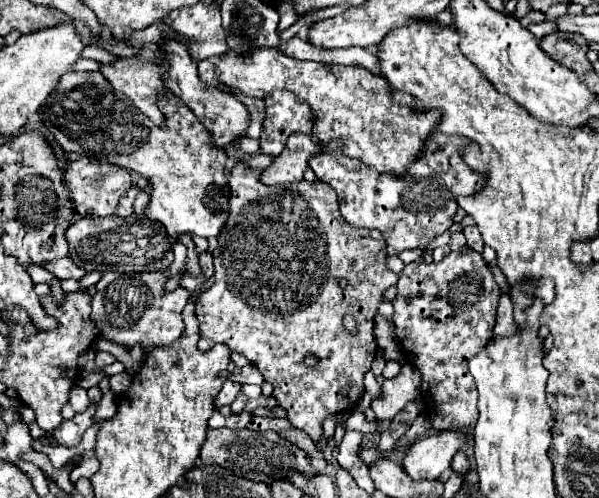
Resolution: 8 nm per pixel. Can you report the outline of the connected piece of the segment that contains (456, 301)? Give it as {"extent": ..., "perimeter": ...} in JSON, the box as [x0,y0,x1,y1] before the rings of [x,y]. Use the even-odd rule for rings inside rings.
{"extent":[393,247,501,431],"perimeter":[[[461,247],[459,251],[451,251],[441,263],[425,263],[423,259],[417,259],[409,265],[403,267],[403,271],[399,273],[399,281],[397,281],[397,297],[393,299],[393,309],[395,309],[395,315],[393,315],[393,323],[395,323],[395,335],[403,347],[403,351],[407,353],[407,359],[413,361],[413,365],[421,371],[421,397],[427,405],[427,417],[433,425],[435,431],[445,431],[445,429],[453,429],[453,427],[473,427],[477,423],[477,391],[475,391],[475,383],[471,379],[471,373],[469,373],[469,359],[473,359],[479,351],[483,351],[483,347],[487,347],[487,343],[493,339],[493,325],[495,325],[495,317],[497,317],[497,305],[499,305],[499,297],[501,297],[501,289],[499,285],[495,283],[495,275],[489,271],[489,265],[485,265],[485,261],[471,251],[469,255],[469,247]]]}

